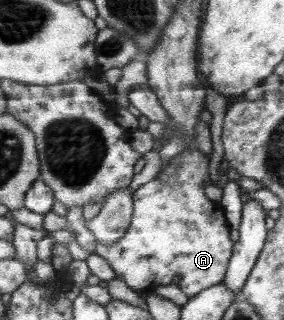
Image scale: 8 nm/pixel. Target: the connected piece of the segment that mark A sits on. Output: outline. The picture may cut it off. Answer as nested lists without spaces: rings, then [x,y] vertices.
[[[194,146],[165,163],[157,177],[133,192],[132,220],[124,236],[116,244],[96,250],[130,288],[140,292],[176,284],[192,298],[226,278],[234,242],[224,226],[224,214],[214,214],[216,204],[204,194],[208,164],[209,156]]]

